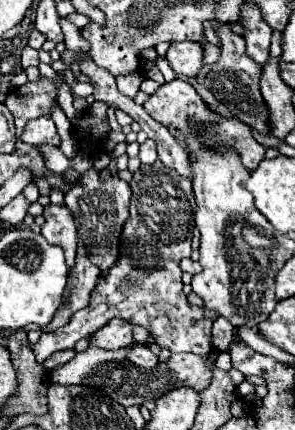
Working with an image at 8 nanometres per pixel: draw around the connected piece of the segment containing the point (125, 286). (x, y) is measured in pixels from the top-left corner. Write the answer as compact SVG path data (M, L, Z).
M156 160L154 164L140 164L132 174L130 188L130 216L122 226L116 264L108 272L100 274L86 308L78 310L70 322L54 334L44 332L36 344L30 344L38 364L58 350L74 348L80 338L94 334L112 318L122 318L146 328L154 342L170 352L192 352L200 356L210 352L214 320L202 318L200 307L192 306L182 292L180 260L190 256L194 230L192 182Z

